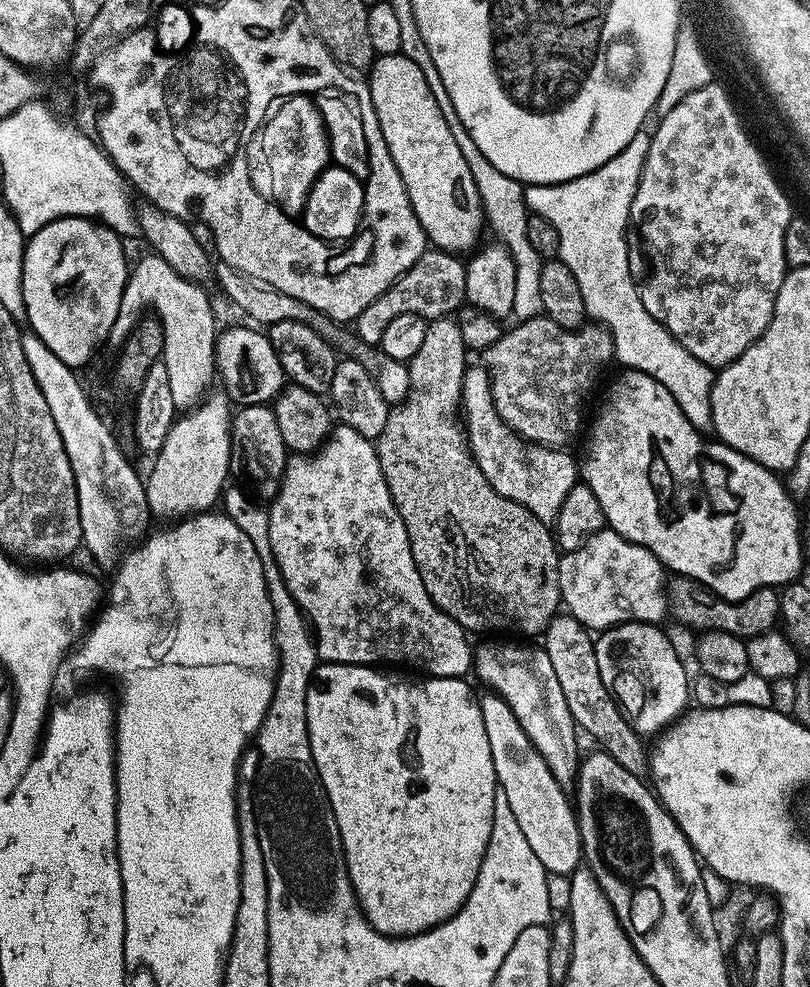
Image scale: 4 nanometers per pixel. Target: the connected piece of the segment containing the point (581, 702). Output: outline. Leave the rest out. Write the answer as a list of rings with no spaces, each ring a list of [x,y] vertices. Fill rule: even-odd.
[[[557,614],[542,634],[542,647],[554,665],[554,674],[558,674],[558,686],[562,686],[566,706],[570,706],[570,714],[577,729],[583,735],[585,732],[586,735],[593,736],[596,739],[595,747],[610,754],[610,758],[614,758],[618,766],[630,770],[630,774],[635,776],[647,777],[650,772],[649,751],[645,741],[629,726],[610,690],[602,686],[593,633],[579,624],[573,616]]]

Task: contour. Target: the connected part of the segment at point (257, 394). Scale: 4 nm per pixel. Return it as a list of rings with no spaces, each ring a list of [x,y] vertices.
[[[247,327],[248,328],[228,328],[225,332],[223,329],[223,331],[217,335],[215,371],[218,373],[218,380],[224,383],[224,385],[222,385],[223,391],[227,393],[235,403],[237,400],[237,405],[268,404],[274,401],[279,393],[286,387],[284,367],[282,366],[282,362],[278,360],[278,354],[274,350],[274,346],[269,342],[267,335],[255,327]]]

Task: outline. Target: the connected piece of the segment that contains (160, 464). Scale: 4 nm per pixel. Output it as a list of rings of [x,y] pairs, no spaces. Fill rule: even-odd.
[[[223,391],[205,395],[195,407],[187,409],[183,414],[177,415],[172,429],[166,436],[159,453],[151,461],[152,473],[147,474],[145,492],[148,495],[148,506],[153,517],[172,516],[168,518],[183,518],[189,514],[205,512],[217,507],[228,479],[228,464],[232,459],[232,418],[233,409],[228,409],[230,400]]]

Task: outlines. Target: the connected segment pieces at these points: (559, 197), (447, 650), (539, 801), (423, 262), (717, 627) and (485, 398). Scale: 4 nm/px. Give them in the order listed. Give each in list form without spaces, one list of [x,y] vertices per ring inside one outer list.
[[[642,130],[626,147],[610,162],[606,162],[598,170],[587,172],[577,180],[567,180],[564,184],[530,184],[524,189],[525,206],[529,213],[542,217],[556,232],[560,239],[559,259],[578,278],[578,290],[582,290],[582,298],[587,315],[593,321],[599,322],[608,329],[614,342],[614,356],[617,361],[624,363],[625,369],[633,372],[650,374],[670,394],[674,394],[674,402],[686,414],[686,418],[695,428],[708,430],[712,428],[711,418],[711,388],[714,379],[713,369],[706,367],[686,346],[679,344],[657,320],[646,310],[640,297],[641,289],[636,288],[632,281],[632,268],[628,265],[628,244],[624,241],[624,231],[630,228],[628,207],[636,193],[636,187],[642,174],[644,159],[648,153],[649,133]]]
[[[337,423],[329,433],[325,442],[319,449],[309,455],[289,455],[288,465],[284,471],[284,477],[280,483],[278,494],[270,501],[269,514],[269,538],[270,550],[276,559],[277,568],[281,572],[281,578],[286,584],[286,589],[294,598],[294,602],[304,613],[304,619],[308,621],[311,631],[314,633],[316,655],[325,664],[366,664],[369,666],[384,666],[380,664],[409,664],[417,668],[417,673],[428,676],[445,676],[446,678],[467,677],[474,668],[474,648],[464,627],[454,618],[450,618],[438,605],[426,594],[426,586],[422,586],[422,578],[418,574],[418,566],[414,566],[414,554],[410,550],[410,538],[406,534],[406,526],[394,506],[394,498],[390,496],[390,490],[386,484],[386,478],[382,474],[382,466],[378,462],[378,454],[373,441],[366,439],[358,430],[354,430],[349,424]]]
[[[485,691],[485,696],[479,697],[482,710],[482,722],[486,722],[486,738],[490,742],[490,754],[494,758],[494,774],[499,795],[510,802],[510,810],[514,814],[522,834],[526,834],[526,842],[530,842],[530,850],[534,850],[538,862],[542,862],[544,871],[554,876],[571,877],[572,873],[582,864],[580,851],[580,827],[576,821],[576,810],[569,793],[560,787],[560,783],[550,774],[550,766],[546,766],[546,758],[538,754],[534,742],[526,738],[526,730],[522,730],[522,722],[514,718],[514,710],[506,706],[506,702],[495,692]]]
[[[425,250],[418,258],[418,262],[414,262],[414,266],[410,266],[410,270],[403,272],[382,295],[374,298],[374,302],[370,302],[370,306],[366,306],[362,310],[362,314],[356,317],[355,335],[363,343],[379,345],[383,331],[390,324],[390,320],[397,318],[400,314],[413,312],[430,321],[436,319],[437,316],[453,313],[457,306],[465,303],[464,265],[465,261],[459,255],[439,250]]]
[[[673,575],[667,581],[666,595],[671,619],[676,619],[688,628],[697,628],[700,634],[725,632],[731,636],[747,638],[773,631],[781,619],[780,598],[776,588],[759,588],[741,600],[724,600],[689,576]]]
[[[465,367],[462,420],[466,425],[468,446],[482,474],[498,494],[529,508],[542,523],[551,525],[566,494],[578,482],[578,460],[568,450],[546,448],[542,444],[527,444],[502,422],[492,401],[492,381],[487,368]]]

